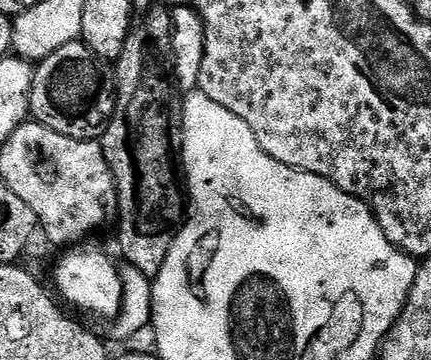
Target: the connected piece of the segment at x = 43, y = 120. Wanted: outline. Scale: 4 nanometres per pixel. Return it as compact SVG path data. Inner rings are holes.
M81 40L57 48L53 56L34 67L30 117L61 136L93 142L102 139L115 111L117 95L112 67Z

